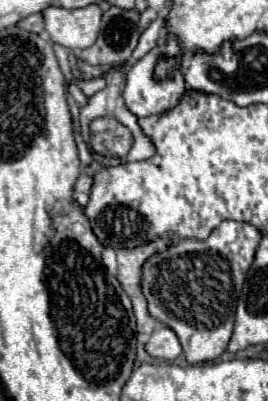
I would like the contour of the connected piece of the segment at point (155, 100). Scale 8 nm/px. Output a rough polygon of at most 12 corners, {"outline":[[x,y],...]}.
{"outline":[[169,36],[127,74],[125,104],[135,116],[175,108],[185,94],[179,68],[153,80],[159,56],[179,56]]}

